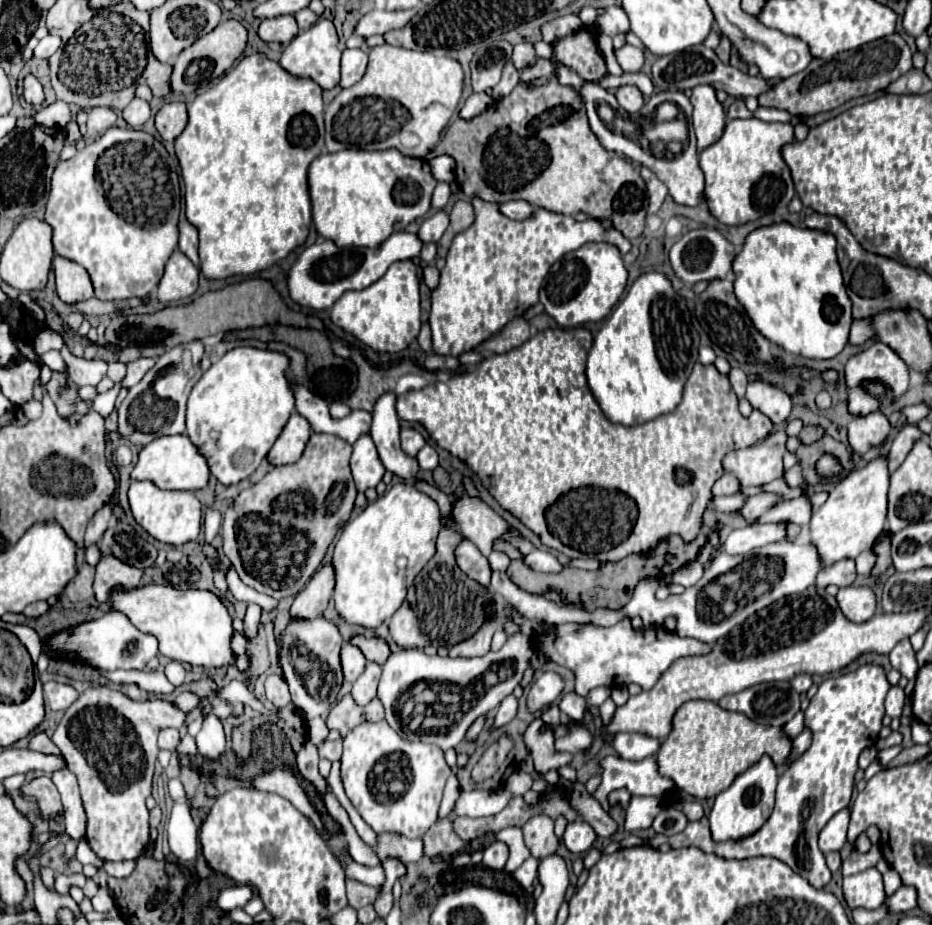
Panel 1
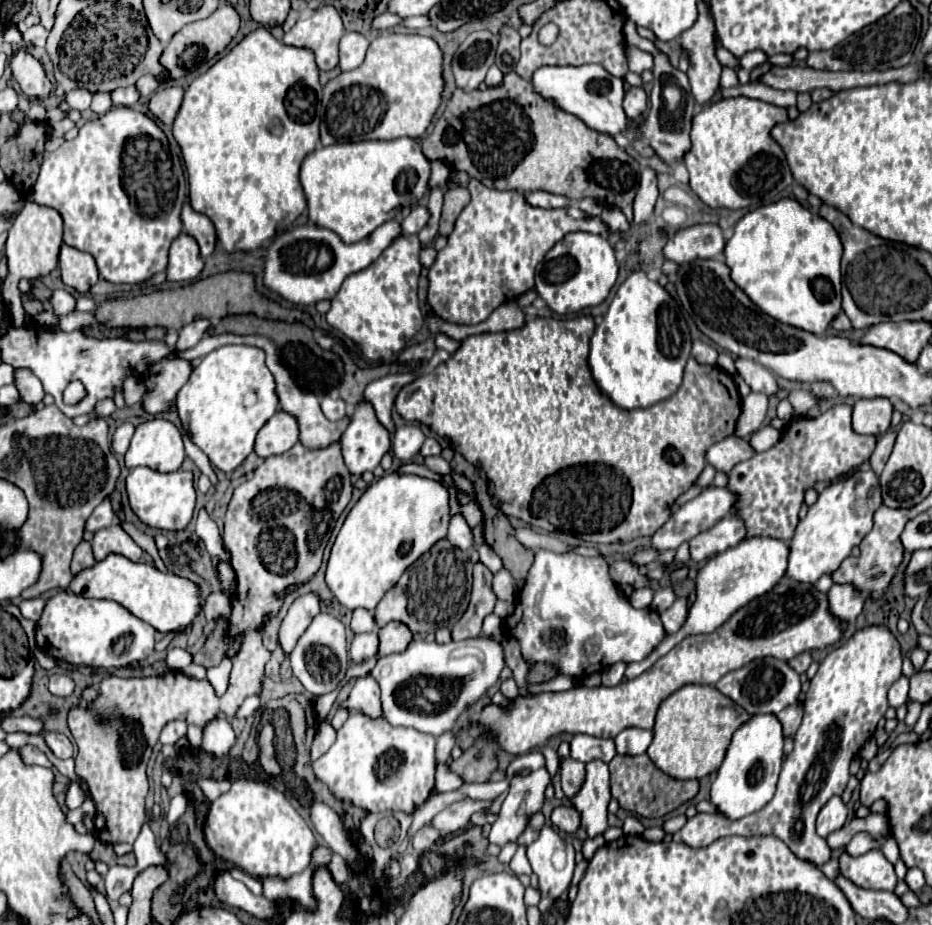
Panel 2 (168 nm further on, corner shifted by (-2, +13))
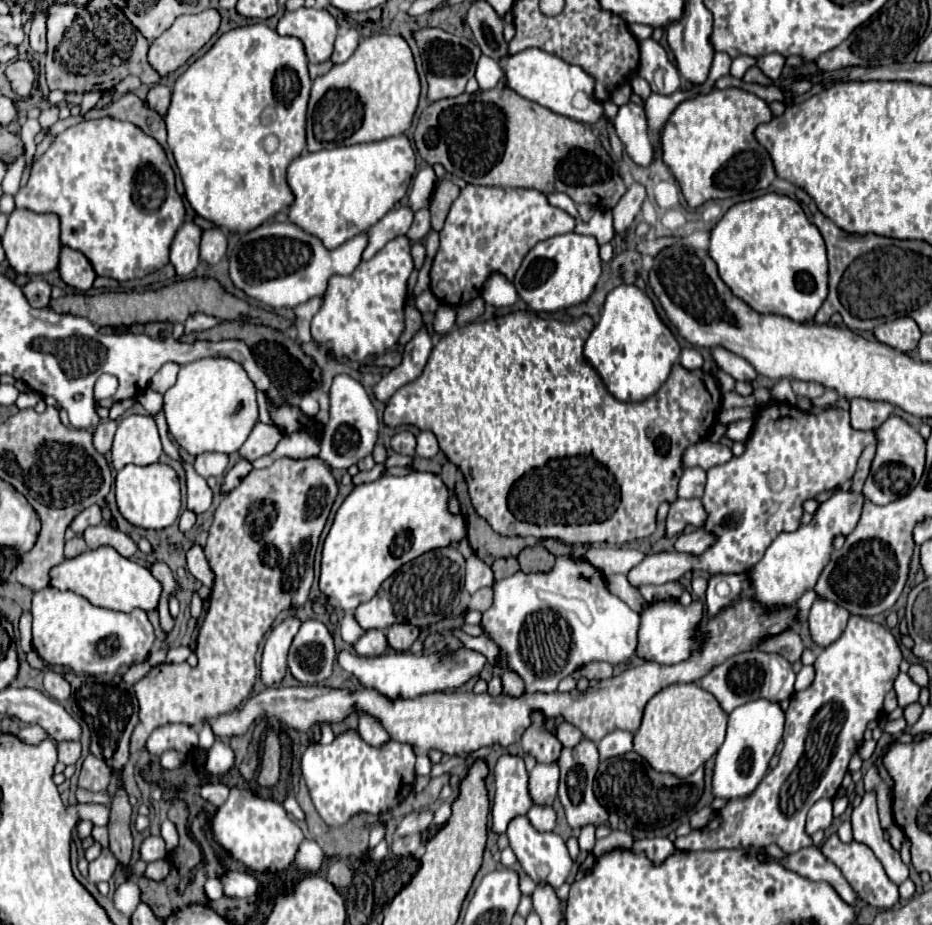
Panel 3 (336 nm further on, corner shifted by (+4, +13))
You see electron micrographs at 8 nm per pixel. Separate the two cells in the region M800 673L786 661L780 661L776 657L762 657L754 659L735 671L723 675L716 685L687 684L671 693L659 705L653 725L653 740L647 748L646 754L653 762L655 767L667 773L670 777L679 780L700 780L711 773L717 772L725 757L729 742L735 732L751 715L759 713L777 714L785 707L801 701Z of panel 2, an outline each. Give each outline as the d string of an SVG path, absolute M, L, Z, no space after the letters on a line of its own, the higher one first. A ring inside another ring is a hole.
M767 656L754 659L747 665L723 675L714 687L751 715L759 713L777 714L785 707L801 701L803 695L799 678L800 673L796 673L786 661Z
M687 684L659 705L652 730L653 740L646 754L655 767L670 777L700 780L719 770L733 732L750 718L750 713L714 686Z

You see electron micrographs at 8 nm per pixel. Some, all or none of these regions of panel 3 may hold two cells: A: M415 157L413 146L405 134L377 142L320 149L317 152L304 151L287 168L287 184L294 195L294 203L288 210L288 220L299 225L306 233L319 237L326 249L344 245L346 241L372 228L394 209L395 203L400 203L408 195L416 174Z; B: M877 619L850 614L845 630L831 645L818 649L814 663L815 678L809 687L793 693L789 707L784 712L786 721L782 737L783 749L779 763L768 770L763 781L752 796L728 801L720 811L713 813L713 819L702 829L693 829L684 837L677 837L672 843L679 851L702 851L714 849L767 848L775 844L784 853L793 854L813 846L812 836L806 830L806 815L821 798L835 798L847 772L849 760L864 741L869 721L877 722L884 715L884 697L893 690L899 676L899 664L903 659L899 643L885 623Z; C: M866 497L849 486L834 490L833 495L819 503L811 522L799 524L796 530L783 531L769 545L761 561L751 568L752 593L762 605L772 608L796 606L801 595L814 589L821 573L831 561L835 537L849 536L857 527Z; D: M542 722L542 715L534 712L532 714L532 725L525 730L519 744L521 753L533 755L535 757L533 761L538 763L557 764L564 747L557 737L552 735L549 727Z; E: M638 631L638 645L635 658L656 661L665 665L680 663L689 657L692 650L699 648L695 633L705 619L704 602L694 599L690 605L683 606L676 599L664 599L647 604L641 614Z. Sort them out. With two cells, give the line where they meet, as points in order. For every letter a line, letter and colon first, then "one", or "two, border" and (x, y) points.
A: one
B: one
C: one
D: one
E: one

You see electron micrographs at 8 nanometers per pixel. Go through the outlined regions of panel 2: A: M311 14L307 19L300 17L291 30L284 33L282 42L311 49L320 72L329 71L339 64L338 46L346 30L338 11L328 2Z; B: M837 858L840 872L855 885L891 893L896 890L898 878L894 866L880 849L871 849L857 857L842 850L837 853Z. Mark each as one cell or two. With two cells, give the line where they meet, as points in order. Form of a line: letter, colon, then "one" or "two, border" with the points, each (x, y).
A: one
B: one

